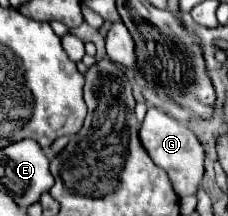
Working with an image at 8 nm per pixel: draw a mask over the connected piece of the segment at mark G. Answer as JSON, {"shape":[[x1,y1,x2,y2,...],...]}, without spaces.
{"shape":[[149,108,145,120,141,122,141,130,139,130,141,142,147,148,149,156,155,160,155,164,159,164,161,168,165,168,165,172,169,174,169,180,175,188,175,194,179,198,183,196,191,196,197,194,203,174,205,174,205,150,201,146,201,142,197,140,197,136,181,122,177,122,175,118,171,118,169,114,157,110,157,108]]}

